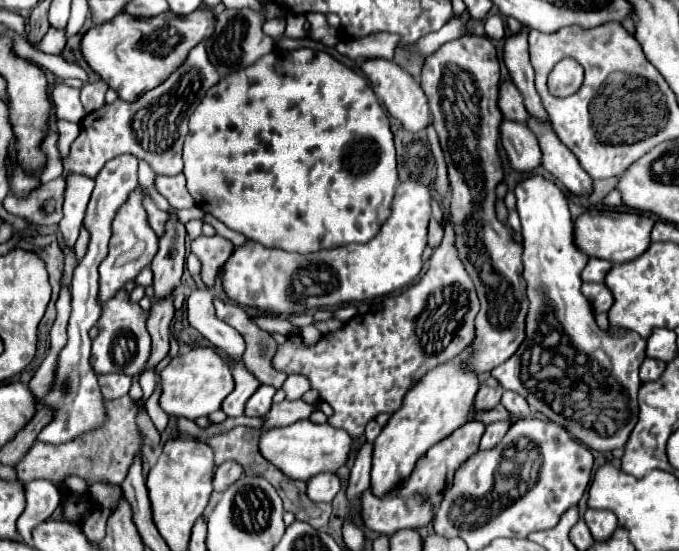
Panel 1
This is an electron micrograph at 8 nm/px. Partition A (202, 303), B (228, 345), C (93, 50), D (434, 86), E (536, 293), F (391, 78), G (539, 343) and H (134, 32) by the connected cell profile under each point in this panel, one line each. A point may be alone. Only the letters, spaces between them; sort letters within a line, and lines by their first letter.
A B
C H
D
E G
F

